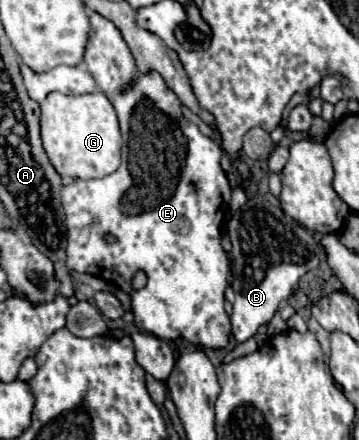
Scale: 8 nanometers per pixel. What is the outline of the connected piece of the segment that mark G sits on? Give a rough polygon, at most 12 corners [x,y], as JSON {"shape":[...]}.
{"shape":[[49,93],[41,139],[75,179],[113,173],[121,131],[95,95]]}

